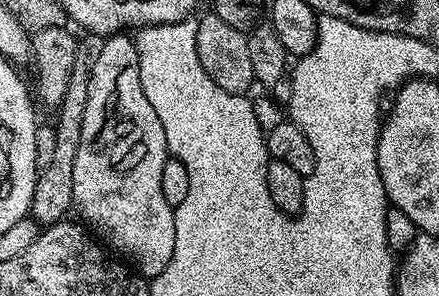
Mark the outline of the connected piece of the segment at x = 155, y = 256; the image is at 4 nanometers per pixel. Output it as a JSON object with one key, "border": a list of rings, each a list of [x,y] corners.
{"border":[[[125,32],[108,35],[102,41],[105,43],[97,59],[94,57],[91,62],[83,132],[73,165],[73,206],[114,251],[118,250],[116,253],[122,259],[132,263],[142,278],[152,280],[167,268],[167,264],[171,264],[171,252],[175,252],[175,207],[167,204],[163,196],[163,164],[171,155],[163,124],[159,124],[159,116],[155,116],[155,108],[151,108],[147,92],[143,92],[143,84],[139,80],[137,43],[127,35]]]}

